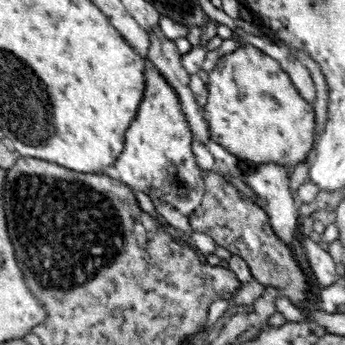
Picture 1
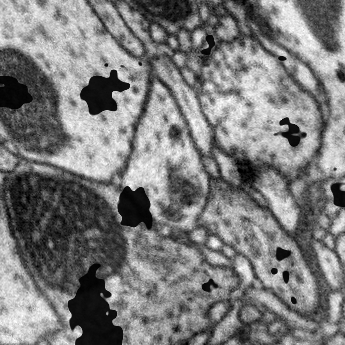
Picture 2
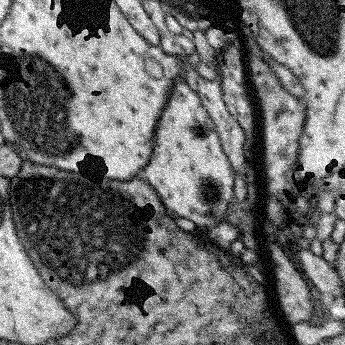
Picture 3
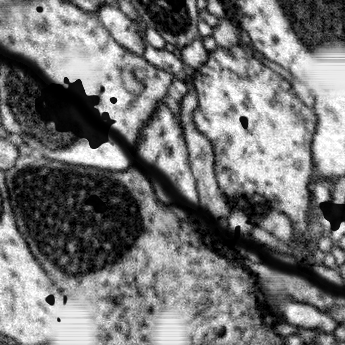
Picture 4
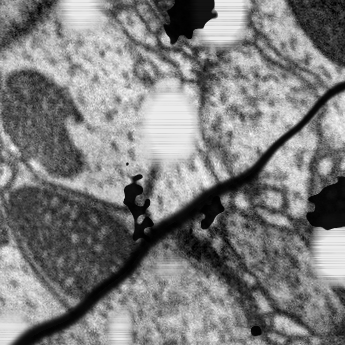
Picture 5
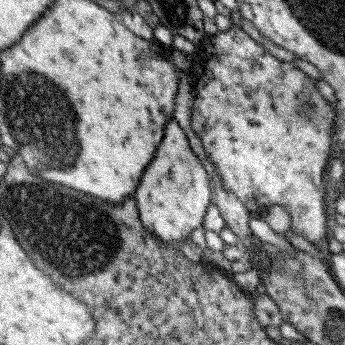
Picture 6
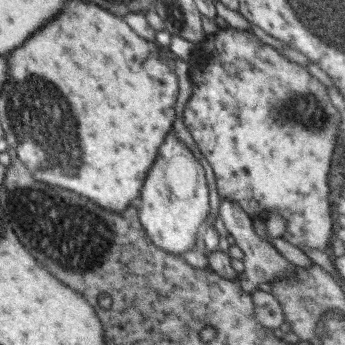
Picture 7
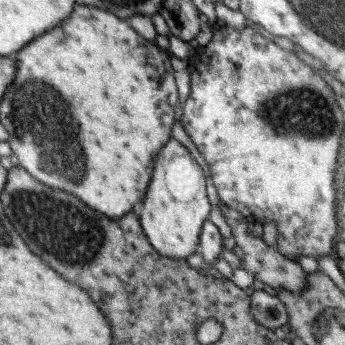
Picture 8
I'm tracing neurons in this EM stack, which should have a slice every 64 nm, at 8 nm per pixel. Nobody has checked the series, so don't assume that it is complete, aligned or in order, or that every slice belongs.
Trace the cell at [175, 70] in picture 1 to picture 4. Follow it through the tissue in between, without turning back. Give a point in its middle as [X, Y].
[200, 152]

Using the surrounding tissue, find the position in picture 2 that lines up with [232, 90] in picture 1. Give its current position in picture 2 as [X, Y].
[227, 85]

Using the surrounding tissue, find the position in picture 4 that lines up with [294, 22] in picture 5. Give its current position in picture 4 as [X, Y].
[278, 20]

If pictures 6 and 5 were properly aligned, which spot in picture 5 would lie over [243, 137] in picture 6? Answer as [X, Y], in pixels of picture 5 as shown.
[249, 145]

